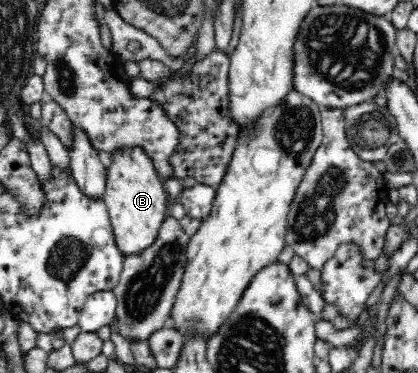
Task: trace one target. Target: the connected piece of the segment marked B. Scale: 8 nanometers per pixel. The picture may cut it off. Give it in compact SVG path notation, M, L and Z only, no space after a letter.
M141 148L123 149L111 156L111 165L107 169L107 187L105 197L112 233L119 251L124 257L141 255L159 238L159 229L167 217L167 205L170 198L163 185L163 179L157 175L150 157Z

